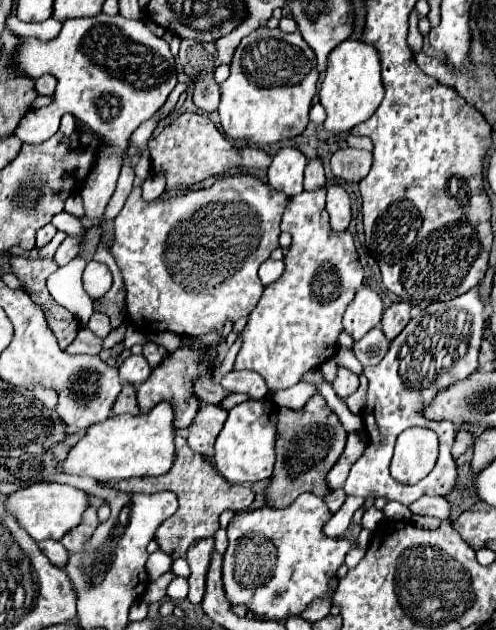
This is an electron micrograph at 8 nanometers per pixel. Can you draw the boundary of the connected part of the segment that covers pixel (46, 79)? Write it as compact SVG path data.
M44 74L40 78L36 78L36 92L44 94L44 96L52 96L56 88L56 78L52 74Z

